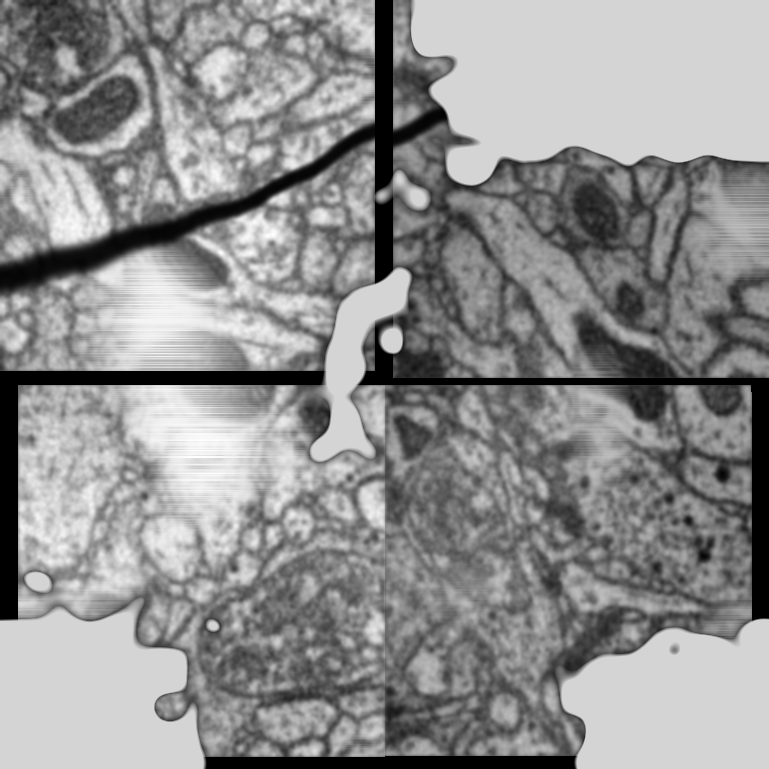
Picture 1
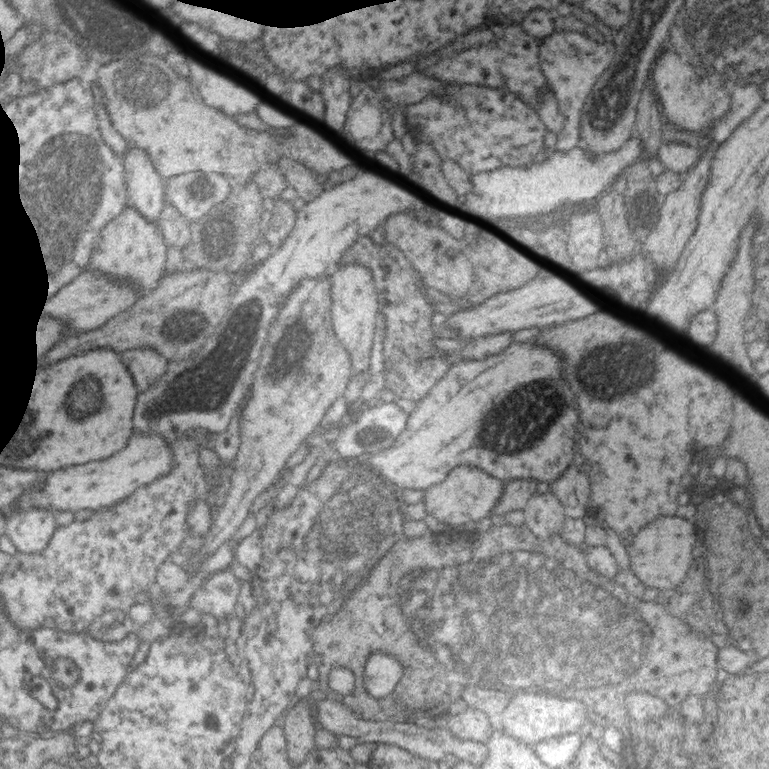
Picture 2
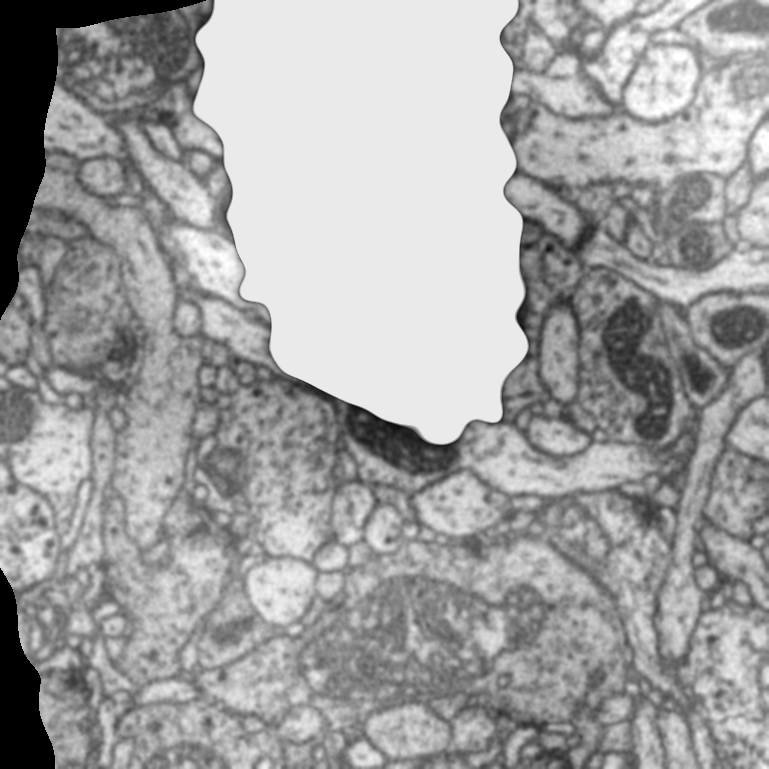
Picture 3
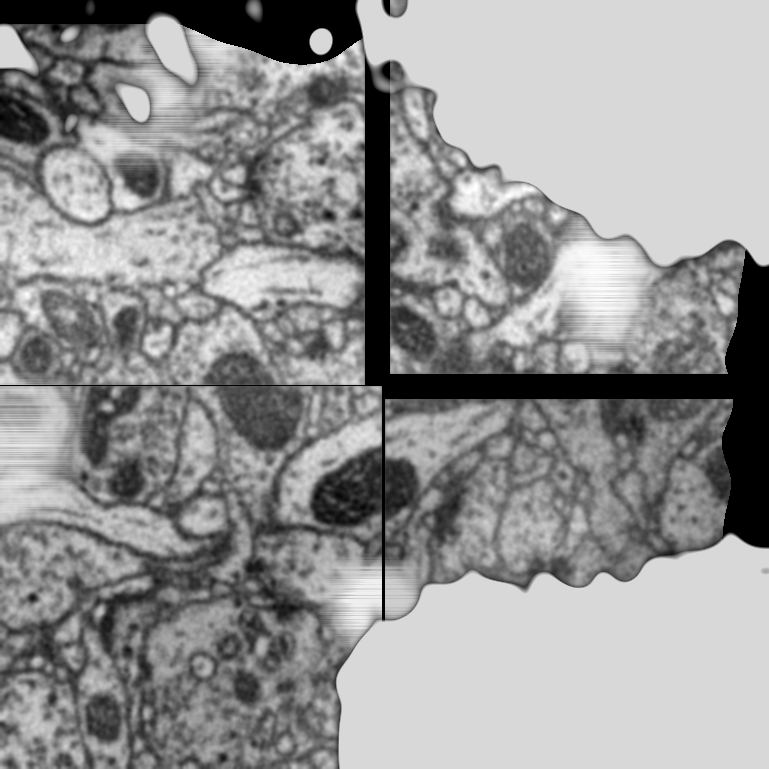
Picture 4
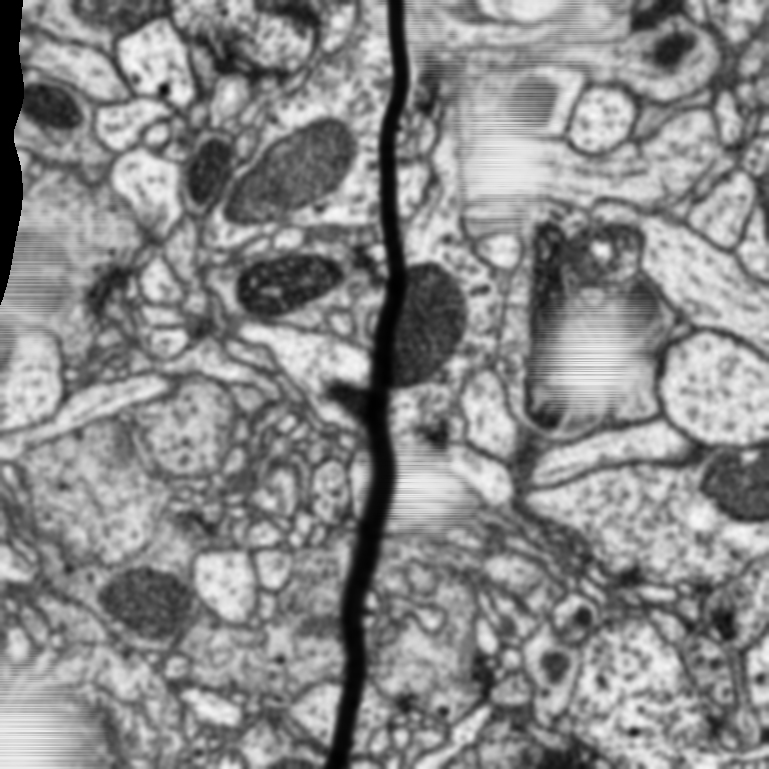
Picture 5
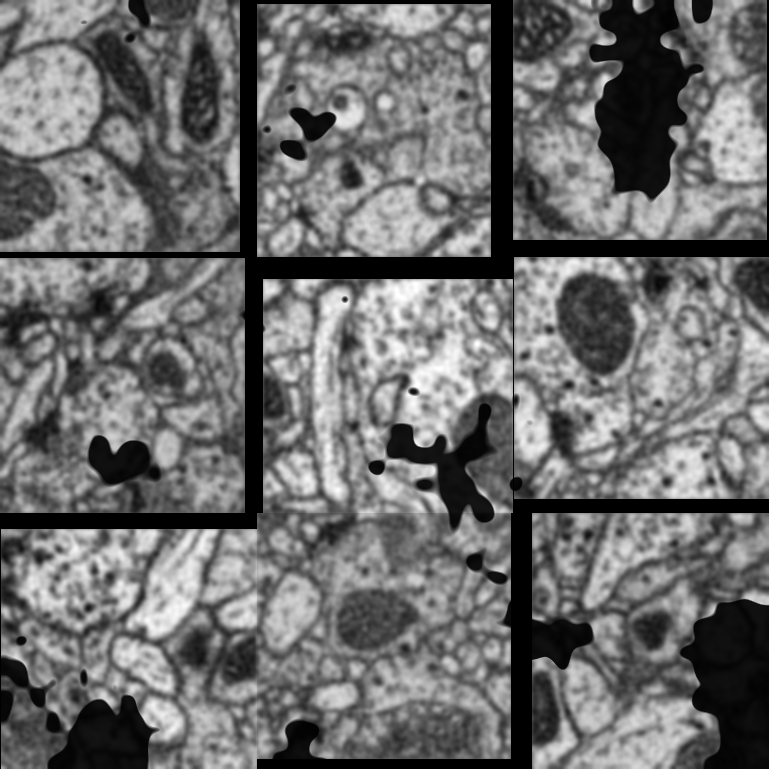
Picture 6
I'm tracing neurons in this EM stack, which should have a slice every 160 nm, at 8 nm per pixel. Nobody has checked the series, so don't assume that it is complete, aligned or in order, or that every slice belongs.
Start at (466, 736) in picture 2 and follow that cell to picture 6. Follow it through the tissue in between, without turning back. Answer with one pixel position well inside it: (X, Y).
(341, 182)

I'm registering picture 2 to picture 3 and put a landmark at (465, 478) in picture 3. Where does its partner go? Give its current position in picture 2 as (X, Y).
(458, 463)

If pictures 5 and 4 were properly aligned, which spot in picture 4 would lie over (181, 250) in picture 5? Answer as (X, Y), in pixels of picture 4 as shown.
(545, 328)

